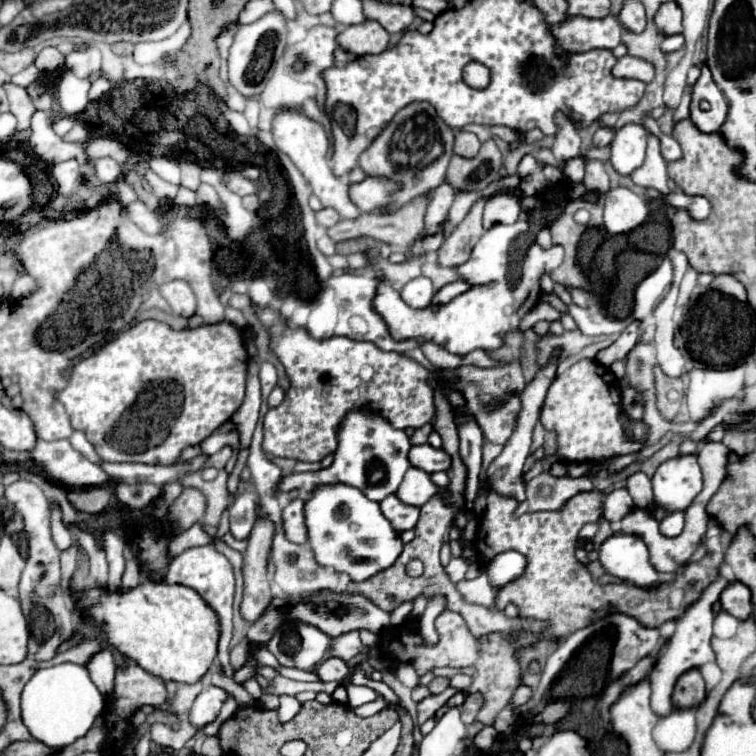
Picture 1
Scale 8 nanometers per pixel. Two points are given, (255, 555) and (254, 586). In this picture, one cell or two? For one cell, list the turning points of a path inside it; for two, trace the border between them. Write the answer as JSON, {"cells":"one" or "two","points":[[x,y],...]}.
{"cells":"one","points":[[259,571]]}

